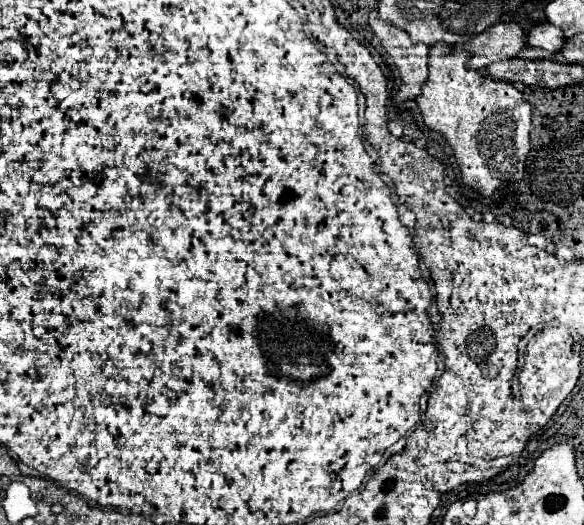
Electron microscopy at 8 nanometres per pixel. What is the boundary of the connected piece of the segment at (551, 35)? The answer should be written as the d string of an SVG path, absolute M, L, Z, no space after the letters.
M543 22L543 24L537 24L529 30L527 34L527 44L533 46L533 48L543 48L547 52L559 52L563 48L563 42L565 42L565 36L563 32L549 24L549 22Z

